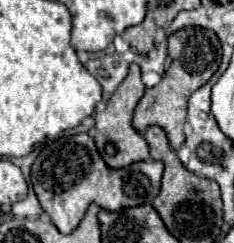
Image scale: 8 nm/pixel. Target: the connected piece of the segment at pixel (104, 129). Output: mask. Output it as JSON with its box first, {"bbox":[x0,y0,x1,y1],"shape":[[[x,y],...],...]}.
{"bbox":[94,62,150,168],"shape":[[[132,62],[126,80],[120,84],[120,88],[108,100],[106,108],[102,112],[96,112],[96,116],[94,116],[96,130],[98,130],[98,134],[96,134],[94,140],[96,140],[100,156],[104,158],[104,162],[110,168],[124,168],[124,166],[130,166],[132,162],[138,162],[138,160],[150,160],[148,142],[132,126],[132,114],[134,114],[134,108],[136,108],[138,100],[142,98],[144,90],[146,90],[146,86],[140,80],[140,66]]]}

